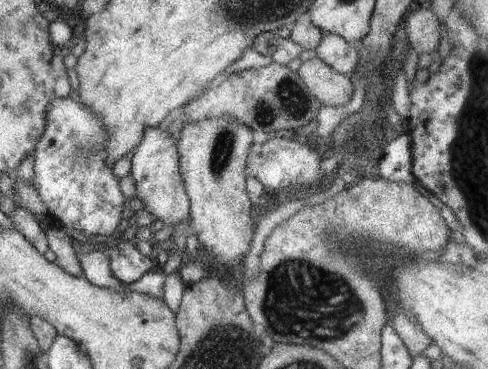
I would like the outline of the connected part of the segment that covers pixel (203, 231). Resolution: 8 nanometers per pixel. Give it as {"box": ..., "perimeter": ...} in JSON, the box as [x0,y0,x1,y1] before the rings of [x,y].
{"box":[177,117,254,268],"perimeter":[[[216,117],[190,123],[182,129],[177,140],[180,172],[189,198],[190,232],[216,260],[215,268],[244,266],[246,252],[254,236],[252,208],[245,183],[247,158],[254,131],[230,117]]]}

